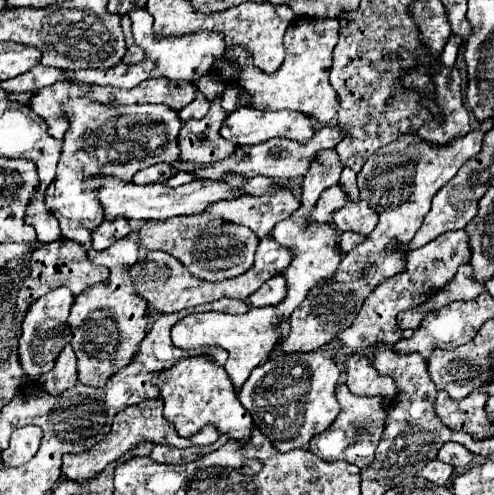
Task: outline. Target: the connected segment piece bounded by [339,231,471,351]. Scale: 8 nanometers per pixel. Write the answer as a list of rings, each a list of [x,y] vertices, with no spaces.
[[[447,231],[447,233],[439,235],[437,239],[433,239],[431,243],[411,251],[407,255],[407,271],[403,275],[397,275],[395,279],[387,279],[387,283],[381,283],[367,297],[353,327],[341,331],[339,341],[345,347],[351,347],[355,351],[375,347],[375,345],[395,345],[403,337],[403,331],[397,325],[397,315],[401,311],[419,307],[431,295],[445,289],[449,285],[449,281],[455,277],[459,265],[471,261],[471,245],[467,239],[469,239],[469,235],[465,231]]]

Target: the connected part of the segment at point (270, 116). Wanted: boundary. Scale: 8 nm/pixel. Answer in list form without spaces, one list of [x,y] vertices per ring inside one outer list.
[[[239,107],[235,113],[231,113],[221,127],[221,137],[235,143],[235,145],[257,145],[271,137],[283,137],[293,141],[307,141],[313,135],[311,119],[299,111],[257,111],[253,107]]]

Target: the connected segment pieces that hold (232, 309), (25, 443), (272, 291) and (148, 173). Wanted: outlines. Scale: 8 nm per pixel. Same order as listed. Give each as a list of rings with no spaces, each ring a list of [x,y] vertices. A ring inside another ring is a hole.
[[[219,299],[215,303],[205,303],[199,307],[193,307],[193,313],[201,313],[201,311],[225,311],[225,313],[233,313],[233,315],[243,315],[249,307],[245,305],[245,301],[239,299]]]
[[[35,425],[19,427],[13,431],[9,449],[3,451],[3,463],[7,467],[19,467],[27,463],[35,453],[39,451],[41,445],[41,429]]]
[[[283,275],[271,277],[249,297],[252,307],[265,307],[270,305],[279,305],[287,295],[287,281]]]
[[[159,163],[159,165],[151,165],[143,171],[139,171],[133,179],[135,185],[151,185],[151,183],[165,183],[169,177],[173,175],[173,169],[167,163]]]

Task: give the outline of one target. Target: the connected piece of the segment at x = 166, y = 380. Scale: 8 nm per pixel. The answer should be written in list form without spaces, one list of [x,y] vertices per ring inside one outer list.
[[[205,355],[183,359],[175,367],[155,373],[155,383],[161,389],[161,397],[165,403],[163,413],[175,425],[181,437],[193,437],[203,427],[213,425],[219,431],[219,435],[227,435],[239,445],[249,443],[253,419],[247,413],[247,409],[239,403],[235,387],[227,377],[225,369],[215,367],[215,363],[211,363],[211,359],[207,359]]]

